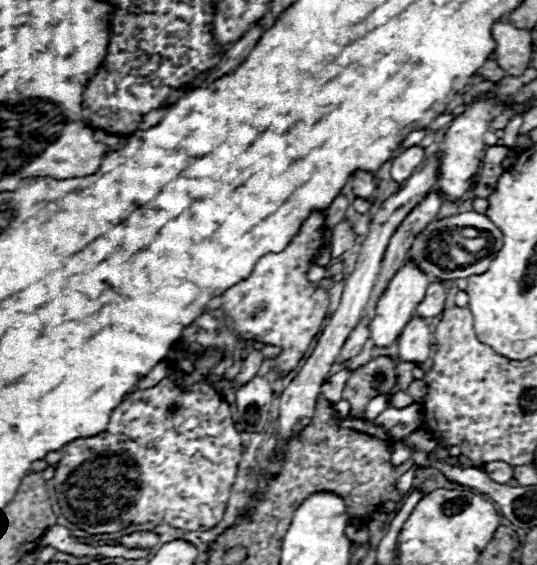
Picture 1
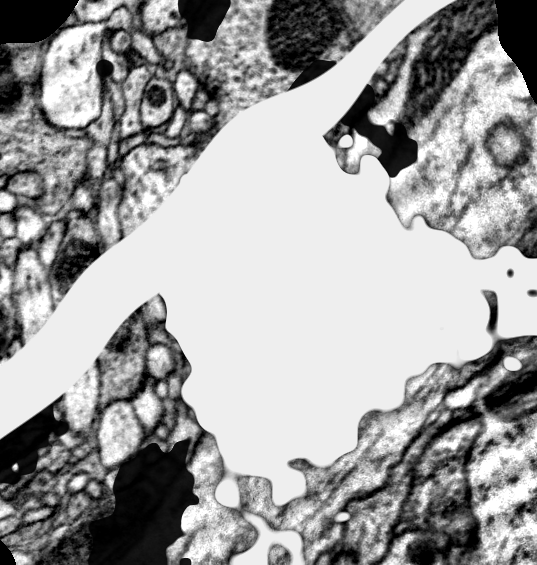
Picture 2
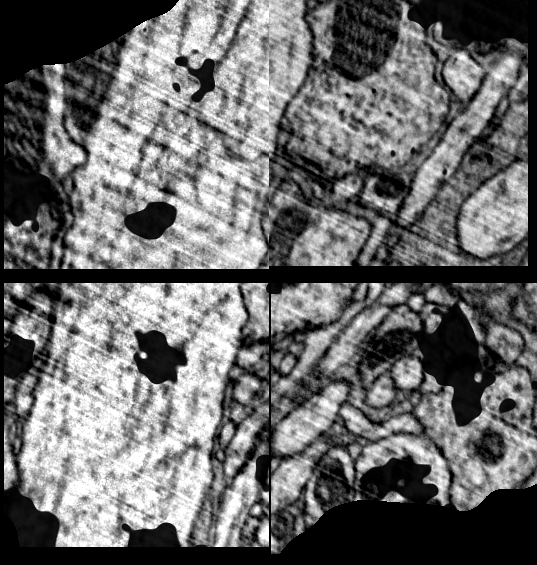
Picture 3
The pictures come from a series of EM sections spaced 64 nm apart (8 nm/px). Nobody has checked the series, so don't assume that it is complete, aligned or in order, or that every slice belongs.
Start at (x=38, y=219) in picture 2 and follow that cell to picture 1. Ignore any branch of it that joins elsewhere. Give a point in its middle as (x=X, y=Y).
(x=415, y=344)

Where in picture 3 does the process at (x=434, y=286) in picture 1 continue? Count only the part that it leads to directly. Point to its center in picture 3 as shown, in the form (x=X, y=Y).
(x=382, y=394)

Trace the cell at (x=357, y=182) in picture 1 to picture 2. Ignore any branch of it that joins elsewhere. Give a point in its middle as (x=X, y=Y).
(x=175, y=384)

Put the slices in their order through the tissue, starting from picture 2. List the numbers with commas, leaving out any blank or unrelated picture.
2, 3, 1

